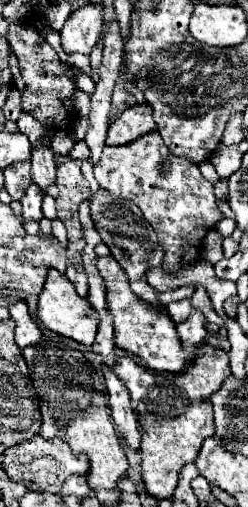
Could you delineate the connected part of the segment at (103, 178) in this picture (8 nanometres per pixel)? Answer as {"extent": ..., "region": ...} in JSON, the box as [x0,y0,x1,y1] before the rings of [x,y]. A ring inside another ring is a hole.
{"extent":[94,130,224,274],"region":[[[158,130],[130,142],[126,146],[104,146],[104,152],[102,152],[98,164],[94,164],[94,178],[110,194],[138,204],[144,218],[150,222],[150,226],[158,234],[158,244],[164,250],[162,268],[168,274],[178,274],[182,268],[192,266],[194,262],[202,260],[202,256],[198,256],[198,252],[202,248],[204,236],[224,218],[224,214],[218,210],[218,204],[214,198],[214,186],[200,174],[200,170],[194,162],[190,162],[182,156],[170,154],[170,150],[162,142],[162,136],[158,134]]]}

